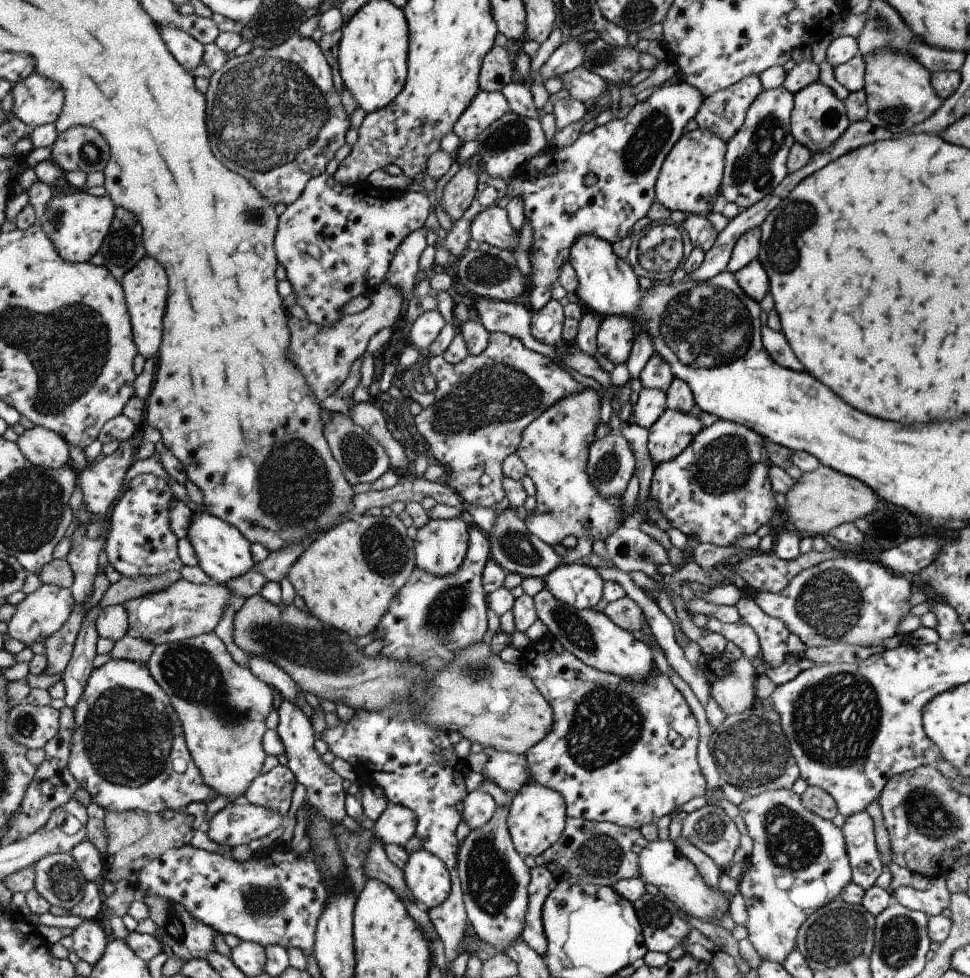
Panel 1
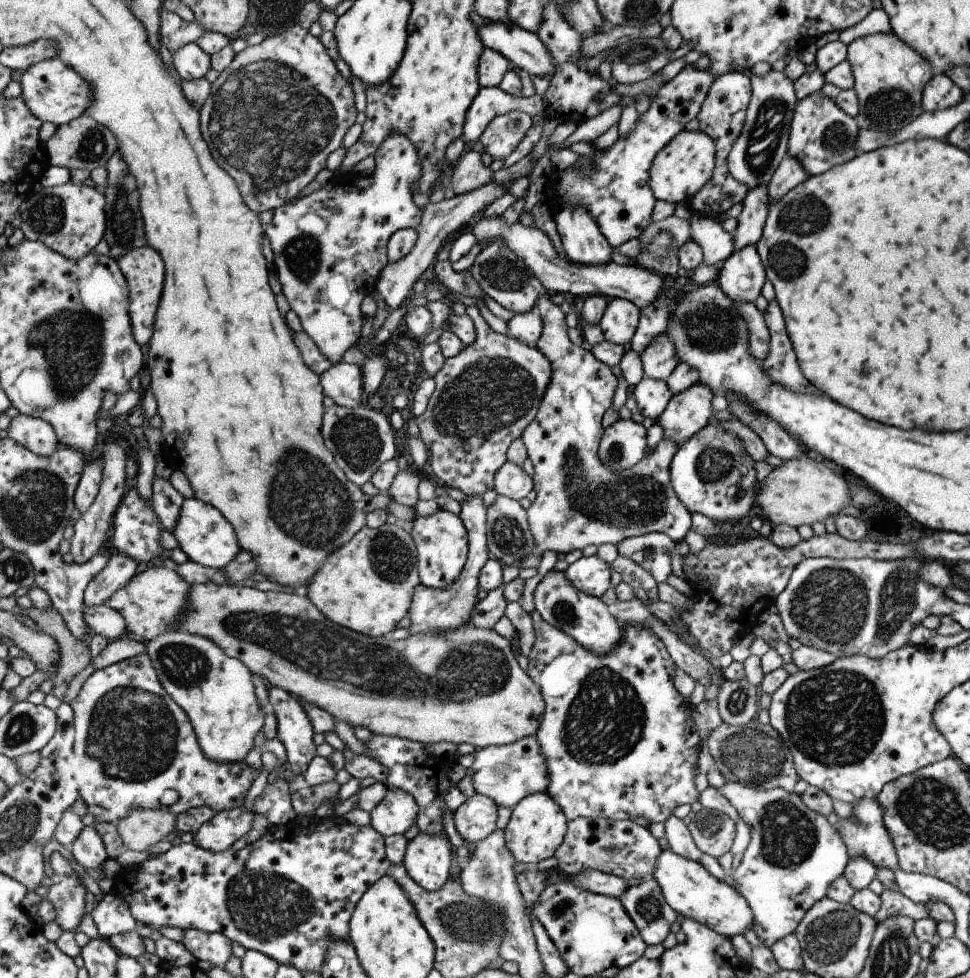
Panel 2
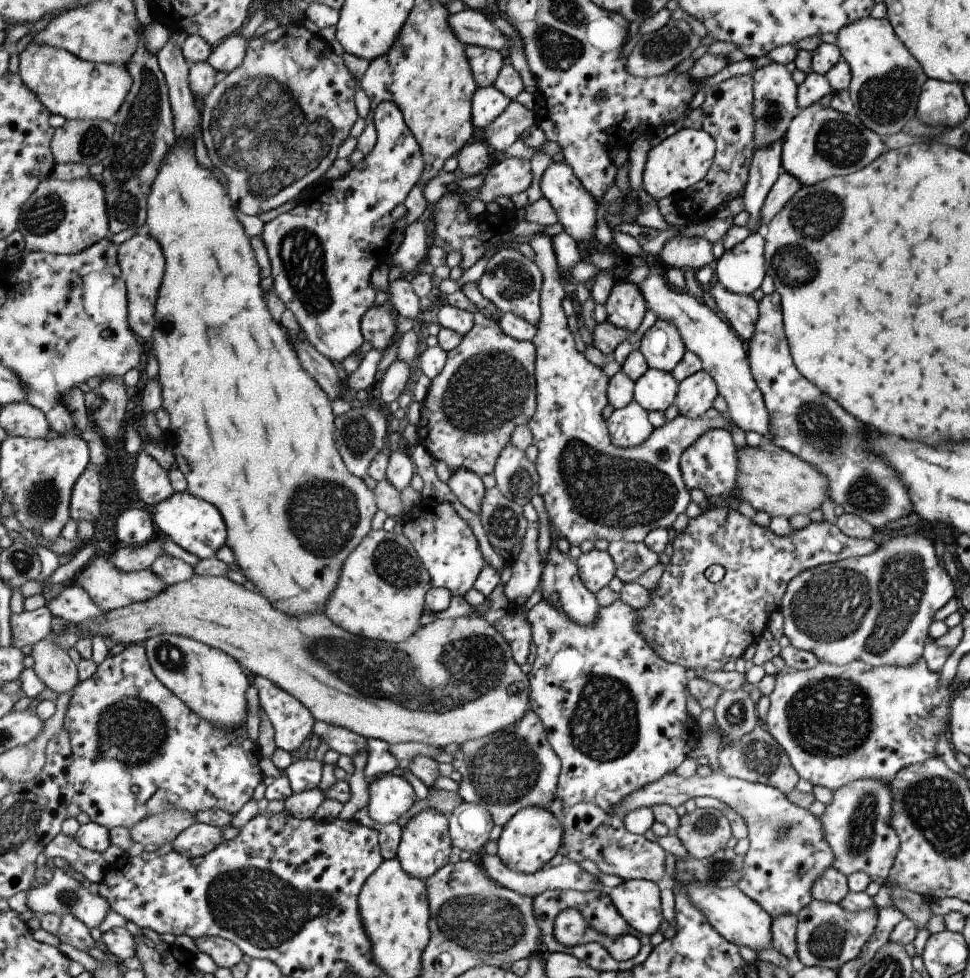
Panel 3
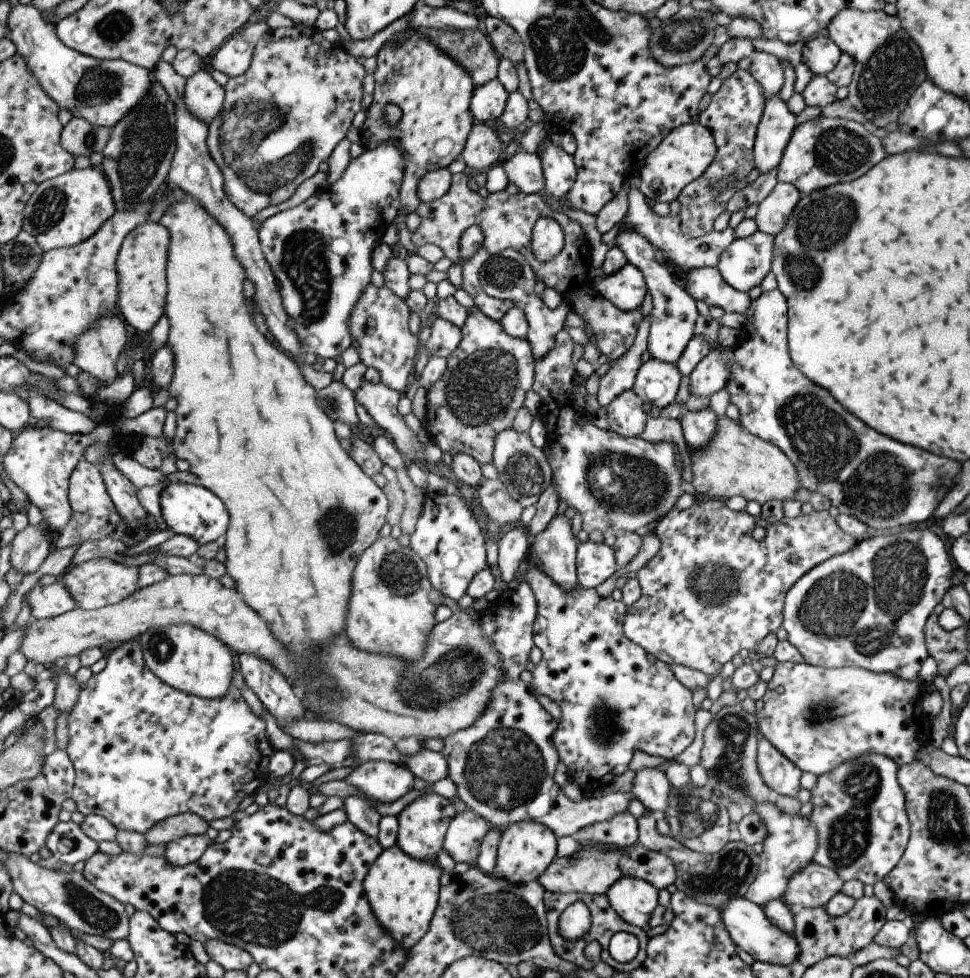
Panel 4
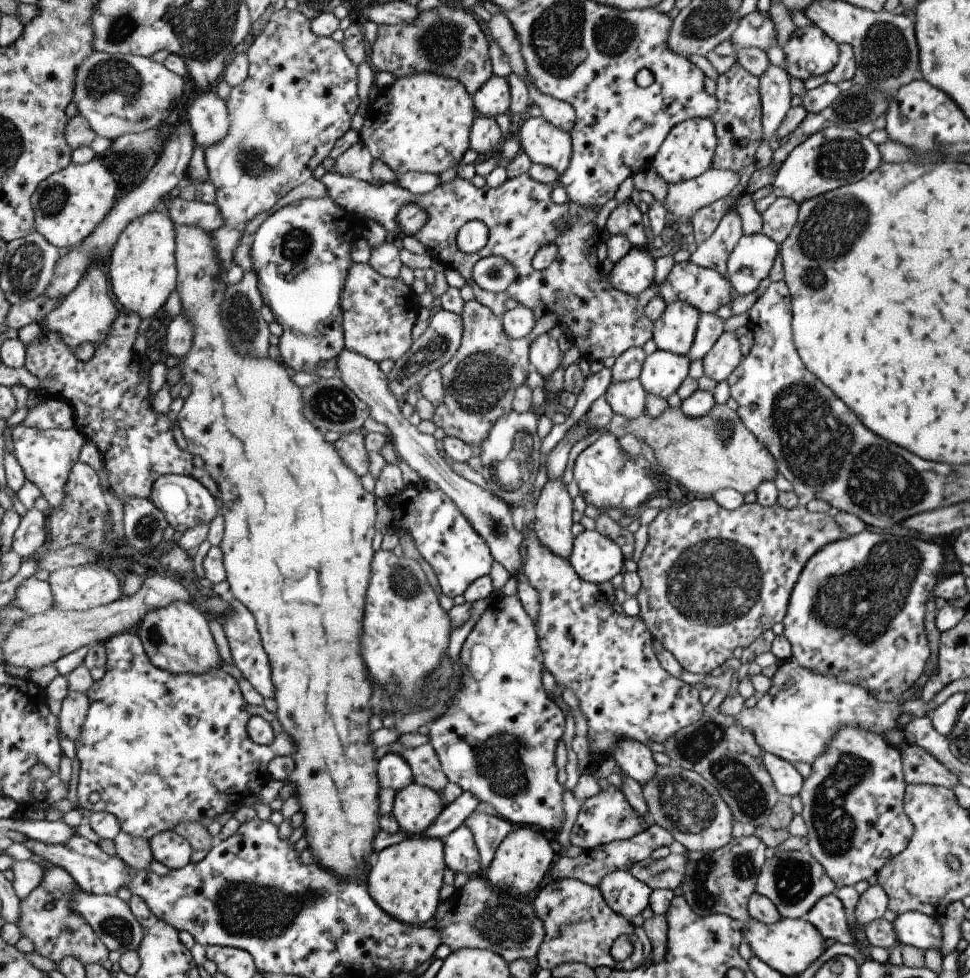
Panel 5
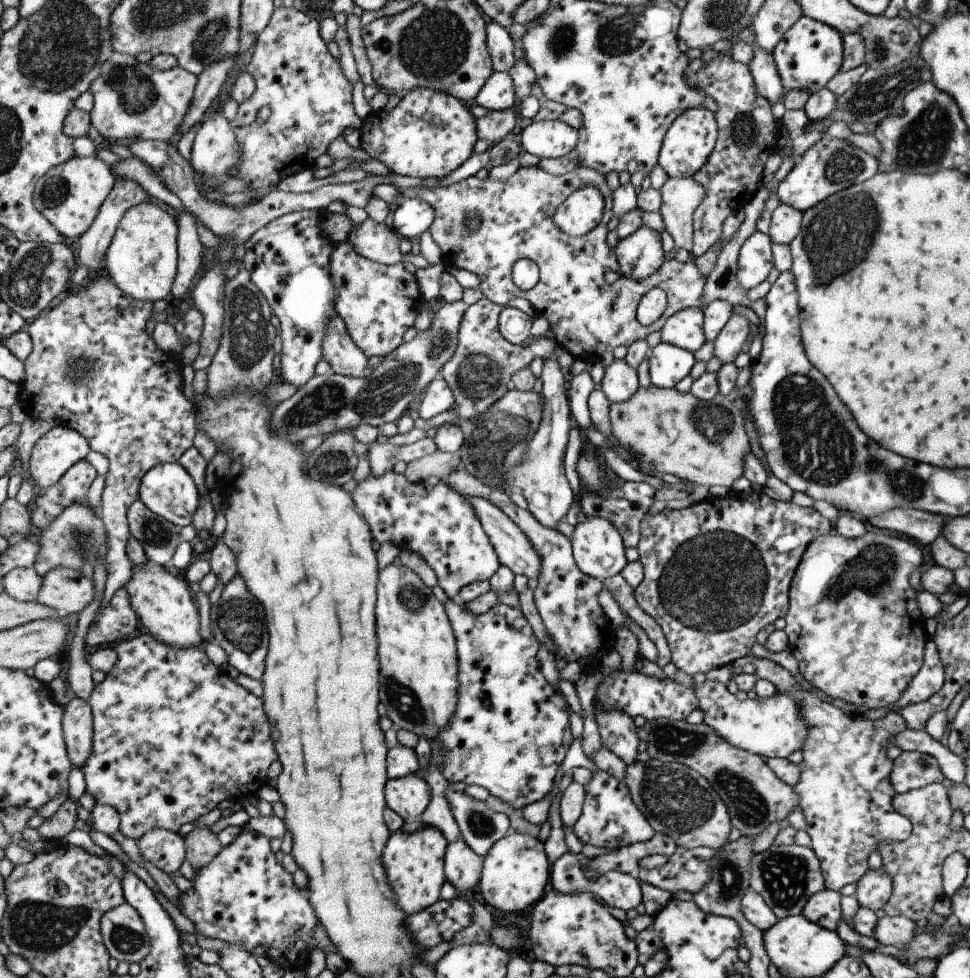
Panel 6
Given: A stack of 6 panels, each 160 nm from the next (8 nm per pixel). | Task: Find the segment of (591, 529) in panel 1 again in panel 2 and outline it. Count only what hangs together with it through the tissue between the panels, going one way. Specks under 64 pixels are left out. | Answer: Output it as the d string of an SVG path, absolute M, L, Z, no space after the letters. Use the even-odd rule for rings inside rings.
M547 292L540 296L537 307L545 325L537 347L544 351L545 358L549 358L553 386L549 386L549 394L543 396L535 420L523 430L521 436L521 440L527 445L527 458L533 467L531 478L537 499L528 509L528 522L537 547L529 554L525 553L520 568L537 568L543 560L545 550L566 553L575 548L582 550L587 545L597 547L605 542L616 545L624 538L638 537L650 532L666 534L674 542L683 539L691 526L691 514L677 498L669 478L670 462L680 445L662 437L653 449L645 452L628 469L619 469L614 474L609 474L609 468L600 461L597 451L602 437L601 416L604 416L603 412L611 406L617 378L607 365L595 360L591 352L587 352L587 348L581 350L571 344L563 320L565 316L555 304L551 304Z

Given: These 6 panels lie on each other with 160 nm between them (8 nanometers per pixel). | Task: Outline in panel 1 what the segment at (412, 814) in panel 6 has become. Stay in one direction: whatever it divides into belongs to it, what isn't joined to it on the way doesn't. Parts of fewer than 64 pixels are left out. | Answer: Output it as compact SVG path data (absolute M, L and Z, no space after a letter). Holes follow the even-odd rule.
M425 848L410 856L405 882L419 907L430 911L444 905L452 894L452 875L445 862Z

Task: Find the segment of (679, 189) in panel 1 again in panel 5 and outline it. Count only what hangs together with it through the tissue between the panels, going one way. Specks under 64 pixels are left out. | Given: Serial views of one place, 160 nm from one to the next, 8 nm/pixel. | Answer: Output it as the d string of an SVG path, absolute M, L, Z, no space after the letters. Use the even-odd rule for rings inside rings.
M707 117L687 119L672 126L665 135L661 146L652 158L651 166L667 185L695 178L705 169L710 168L715 145L714 126Z

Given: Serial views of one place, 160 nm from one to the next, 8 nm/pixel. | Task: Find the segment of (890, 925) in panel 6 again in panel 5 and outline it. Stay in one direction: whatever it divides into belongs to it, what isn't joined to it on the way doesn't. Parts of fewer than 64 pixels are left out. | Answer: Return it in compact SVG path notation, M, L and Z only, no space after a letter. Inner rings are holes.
M907 911L896 915L891 924L900 945L908 944L924 951L927 948L940 947L940 926L937 926L934 917L925 916L917 911Z

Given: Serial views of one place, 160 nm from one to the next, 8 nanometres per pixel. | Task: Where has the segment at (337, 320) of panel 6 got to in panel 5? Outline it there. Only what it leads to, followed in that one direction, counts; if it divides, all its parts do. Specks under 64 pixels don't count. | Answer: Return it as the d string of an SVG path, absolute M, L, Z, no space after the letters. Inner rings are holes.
M345 348L340 352L336 360L340 377L353 390L357 397L364 400L371 409L371 418L387 427L395 452L401 460L407 461L423 478L423 482L431 480L440 489L443 489L459 506L464 515L476 527L477 532L489 543L493 556L497 562L503 563L505 568L513 575L523 572L523 556L521 556L521 544L526 539L514 523L512 506L503 502L493 491L471 482L467 477L461 476L441 456L437 450L435 436L423 434L413 426L403 414L402 403L389 388L389 377L381 370L378 362L368 356Z

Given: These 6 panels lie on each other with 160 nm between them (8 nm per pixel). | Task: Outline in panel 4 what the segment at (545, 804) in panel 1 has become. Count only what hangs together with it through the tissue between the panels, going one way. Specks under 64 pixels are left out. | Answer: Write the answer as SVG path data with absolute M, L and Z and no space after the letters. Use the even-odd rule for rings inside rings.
M519 821L505 828L503 834L493 875L521 885L538 881L555 859L554 832L540 822Z

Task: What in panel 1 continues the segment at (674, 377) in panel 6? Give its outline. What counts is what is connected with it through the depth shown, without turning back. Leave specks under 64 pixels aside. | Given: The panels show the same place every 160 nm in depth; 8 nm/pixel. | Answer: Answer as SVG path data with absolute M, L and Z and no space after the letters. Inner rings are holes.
M641 388L632 403L628 422L648 429L666 410L666 396L661 390Z

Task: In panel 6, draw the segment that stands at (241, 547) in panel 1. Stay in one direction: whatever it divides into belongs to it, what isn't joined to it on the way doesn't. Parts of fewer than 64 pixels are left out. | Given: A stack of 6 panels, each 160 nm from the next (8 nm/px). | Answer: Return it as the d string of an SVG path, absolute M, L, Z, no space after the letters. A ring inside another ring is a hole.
M179 462L154 466L140 483L139 499L145 503L145 506L177 526L185 528L189 524L192 525L195 513L200 508L199 488L191 478L191 474Z

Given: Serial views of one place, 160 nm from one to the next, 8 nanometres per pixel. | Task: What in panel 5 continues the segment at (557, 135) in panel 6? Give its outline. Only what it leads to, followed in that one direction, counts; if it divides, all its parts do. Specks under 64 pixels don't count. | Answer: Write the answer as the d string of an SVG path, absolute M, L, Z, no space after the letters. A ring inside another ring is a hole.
M543 116L524 119L524 123L520 128L519 143L521 144L521 151L525 152L533 163L541 162L545 166L550 166L558 172L558 176L568 168L569 162L571 162L571 135L547 122Z

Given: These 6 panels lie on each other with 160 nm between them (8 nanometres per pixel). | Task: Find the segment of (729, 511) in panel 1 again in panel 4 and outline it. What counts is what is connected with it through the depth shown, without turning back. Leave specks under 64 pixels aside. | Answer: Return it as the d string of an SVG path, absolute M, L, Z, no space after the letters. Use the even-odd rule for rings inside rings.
M709 406L697 411L688 411L685 409L679 415L679 420L687 450L691 449L694 453L705 445L708 445L712 434L716 433L716 416Z

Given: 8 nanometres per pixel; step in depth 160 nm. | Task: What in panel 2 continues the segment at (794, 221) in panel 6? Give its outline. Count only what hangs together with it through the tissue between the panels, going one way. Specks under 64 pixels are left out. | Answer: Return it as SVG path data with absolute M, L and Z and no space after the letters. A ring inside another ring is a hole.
M785 155L770 176L766 191L771 201L779 200L807 178L803 167L796 159Z

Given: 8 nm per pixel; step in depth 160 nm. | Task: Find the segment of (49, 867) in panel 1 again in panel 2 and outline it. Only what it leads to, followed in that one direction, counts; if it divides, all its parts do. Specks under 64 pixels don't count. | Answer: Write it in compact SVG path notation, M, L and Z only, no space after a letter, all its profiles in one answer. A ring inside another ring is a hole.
M65 876L62 881L48 889L48 898L57 909L56 923L65 931L75 931L87 914L85 888L77 876Z

